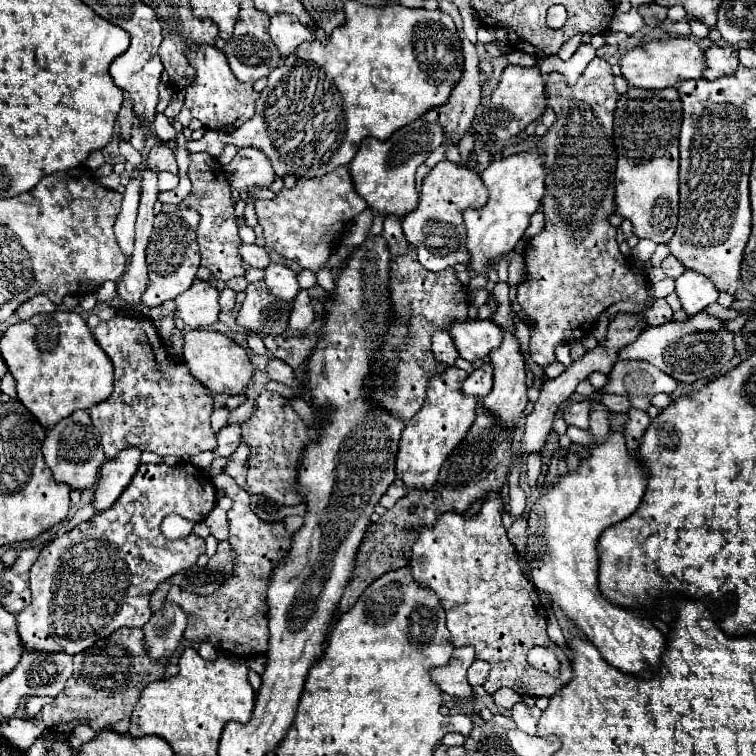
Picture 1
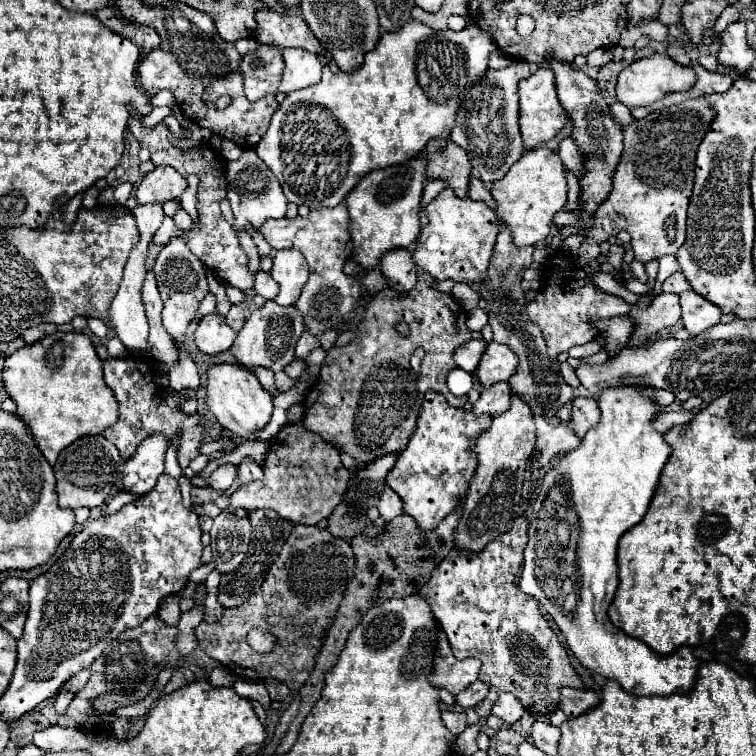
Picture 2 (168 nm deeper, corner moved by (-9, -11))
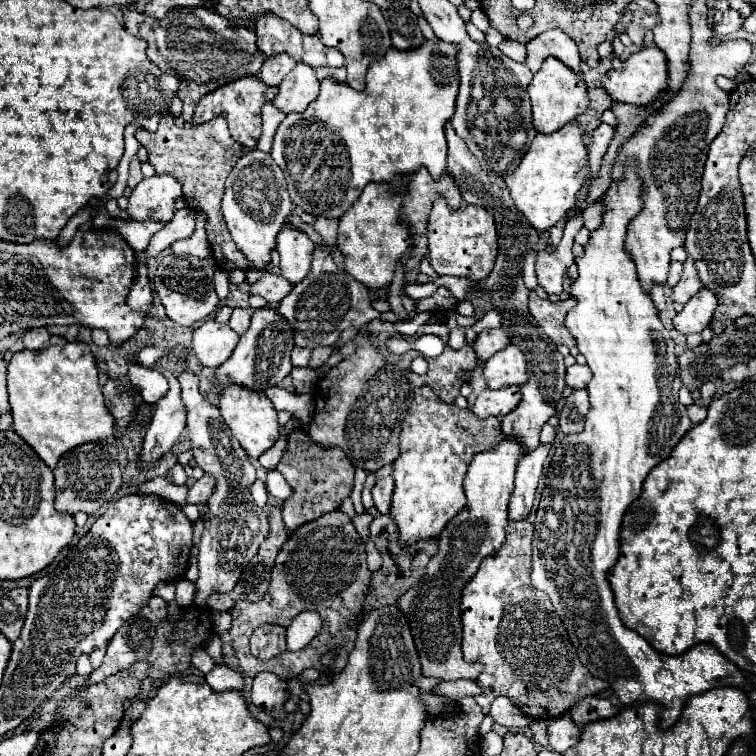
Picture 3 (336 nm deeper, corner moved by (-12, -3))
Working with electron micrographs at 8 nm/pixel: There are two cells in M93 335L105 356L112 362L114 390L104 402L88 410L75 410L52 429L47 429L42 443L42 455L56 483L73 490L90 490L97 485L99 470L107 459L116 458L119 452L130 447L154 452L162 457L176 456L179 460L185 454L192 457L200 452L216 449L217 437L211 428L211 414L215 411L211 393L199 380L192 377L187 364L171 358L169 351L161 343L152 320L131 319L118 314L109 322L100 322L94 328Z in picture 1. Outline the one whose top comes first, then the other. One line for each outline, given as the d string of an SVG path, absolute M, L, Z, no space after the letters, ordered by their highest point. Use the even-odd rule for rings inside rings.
M118 314L109 322L100 322L94 328L93 335L113 367L112 394L104 402L87 410L92 424L101 436L106 459L116 458L119 452L130 447L154 452L162 457L176 456L179 460L185 454L192 457L200 452L216 449L217 437L211 428L211 414L215 411L211 393L199 380L192 377L187 364L171 358L169 351L161 343L152 320L131 319Z
M75 410L71 416L56 423L47 434L42 443L44 463L52 472L56 483L69 486L73 490L90 490L99 481L99 470L107 462L101 436L92 424L87 410Z

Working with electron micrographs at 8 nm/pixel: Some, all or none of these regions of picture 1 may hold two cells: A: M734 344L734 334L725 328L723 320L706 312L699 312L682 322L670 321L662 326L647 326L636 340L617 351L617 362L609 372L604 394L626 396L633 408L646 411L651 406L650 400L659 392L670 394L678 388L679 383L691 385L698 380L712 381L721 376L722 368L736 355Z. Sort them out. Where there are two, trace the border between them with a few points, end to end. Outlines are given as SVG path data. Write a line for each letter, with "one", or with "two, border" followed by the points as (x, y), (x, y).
A: two, border (617, 360), (642, 360), (649, 362), (667, 373), (678, 383)

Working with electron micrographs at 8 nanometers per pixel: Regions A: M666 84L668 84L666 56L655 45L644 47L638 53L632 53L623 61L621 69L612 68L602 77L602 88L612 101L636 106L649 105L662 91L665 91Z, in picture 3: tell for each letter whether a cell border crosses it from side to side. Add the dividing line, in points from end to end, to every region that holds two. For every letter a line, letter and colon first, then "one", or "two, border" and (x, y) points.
A: one

